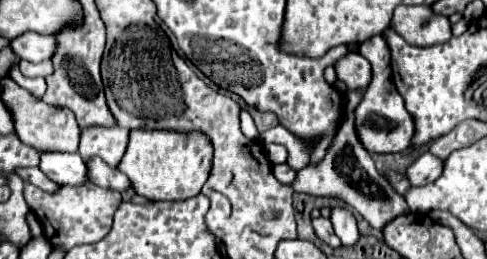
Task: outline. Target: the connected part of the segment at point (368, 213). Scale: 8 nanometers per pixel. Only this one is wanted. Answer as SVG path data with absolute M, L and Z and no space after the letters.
M355 112L345 114L339 126L339 134L335 136L335 146L331 146L331 154L327 154L323 166L315 166L315 170L311 170L311 166L305 166L303 170L299 170L295 180L291 182L291 188L295 192L307 192L315 196L337 196L345 200L349 206L353 206L377 230L383 230L399 214L409 212L405 198L391 186L387 178L383 178L375 170L369 152L359 142L355 128Z

